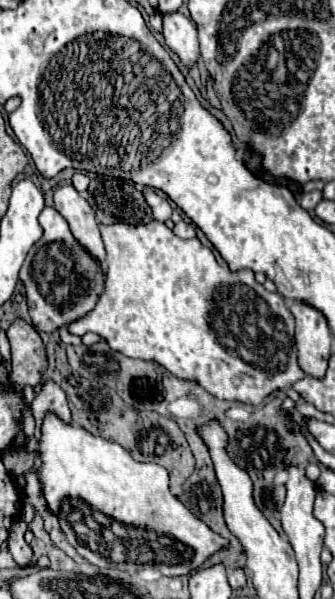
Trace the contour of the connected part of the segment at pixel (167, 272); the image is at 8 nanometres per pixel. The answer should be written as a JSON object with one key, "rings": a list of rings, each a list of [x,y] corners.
{"rings":[[[152,221],[148,225],[128,225],[128,223],[112,223],[112,225],[104,225],[100,223],[100,233],[104,239],[104,247],[106,247],[106,265],[108,265],[108,275],[106,275],[106,287],[104,293],[100,295],[100,301],[96,303],[96,307],[82,319],[70,323],[66,329],[72,335],[82,337],[84,333],[92,331],[98,333],[100,337],[104,337],[108,341],[108,345],[126,355],[126,357],[134,357],[134,359],[144,359],[144,361],[156,361],[158,365],[166,367],[172,375],[180,377],[180,379],[190,379],[190,381],[198,381],[208,393],[212,393],[218,399],[226,399],[226,401],[238,401],[238,403],[246,403],[246,405],[260,405],[264,397],[268,397],[272,391],[276,389],[288,389],[292,387],[298,379],[304,377],[304,371],[298,367],[296,361],[296,343],[294,343],[294,317],[290,313],[290,309],[286,307],[284,299],[276,293],[266,291],[256,279],[254,279],[254,271],[250,269],[240,269],[240,271],[230,271],[226,265],[220,265],[214,257],[214,253],[200,243],[200,239],[180,239],[176,237],[164,223]]]}

